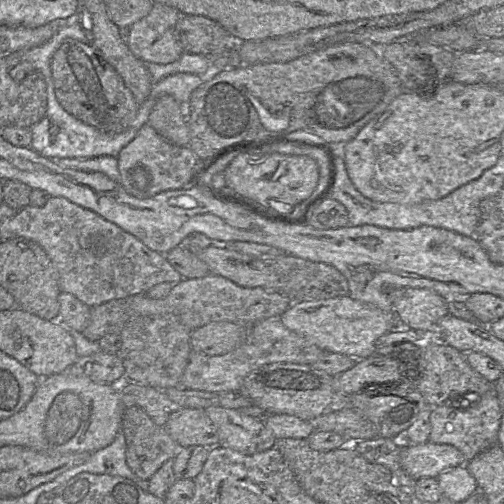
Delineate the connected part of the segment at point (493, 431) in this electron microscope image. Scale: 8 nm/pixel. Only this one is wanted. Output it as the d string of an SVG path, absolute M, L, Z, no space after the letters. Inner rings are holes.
M494 388L480 398L475 393L466 393L450 398L445 404L429 407L431 432L428 442L439 445L451 445L459 450L466 462L498 443L502 411ZM478 399L479 403L467 407Z

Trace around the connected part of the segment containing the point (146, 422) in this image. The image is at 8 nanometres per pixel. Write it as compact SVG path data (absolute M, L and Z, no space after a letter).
M137 406L125 409L119 434L125 438L127 466L142 480L148 481L166 461L175 458L180 449L165 428L155 424L149 415Z

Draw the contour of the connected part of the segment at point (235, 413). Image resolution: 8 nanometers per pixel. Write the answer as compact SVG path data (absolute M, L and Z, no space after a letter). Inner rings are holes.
M209 407L204 413L219 435L219 445L245 455L264 452L274 447L276 438L264 422L240 410Z

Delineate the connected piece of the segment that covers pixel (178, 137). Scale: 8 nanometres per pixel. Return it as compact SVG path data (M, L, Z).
M168 94L161 95L155 102L147 124L161 137L180 146L189 145L189 128L183 116L181 105Z

